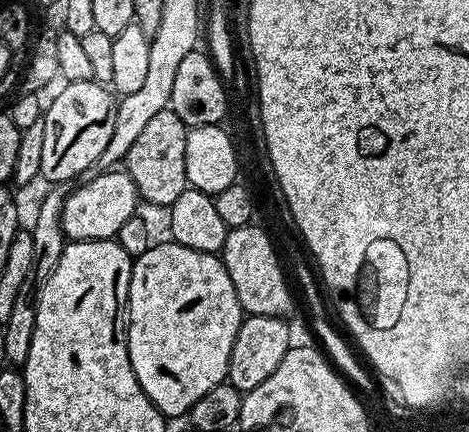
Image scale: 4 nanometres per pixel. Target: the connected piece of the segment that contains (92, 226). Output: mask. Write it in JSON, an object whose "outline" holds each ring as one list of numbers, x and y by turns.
{"outline":[[115,168,105,172,98,172,93,175,91,182,83,186,75,185,70,195,66,197,66,203,62,209,62,232,70,242,104,242,117,239,124,220,135,217,137,206,140,206,138,189,134,181,130,179,125,169]]}

